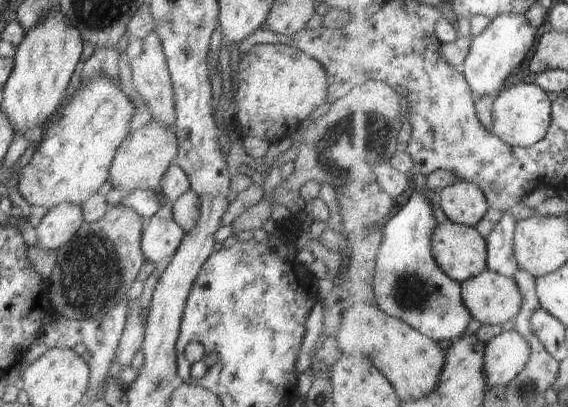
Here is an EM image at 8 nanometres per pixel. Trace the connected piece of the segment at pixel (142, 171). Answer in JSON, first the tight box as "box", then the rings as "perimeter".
{"box":[109,118,178,195],"perimeter":[[[152,118],[148,125],[144,125],[135,131],[129,131],[128,137],[120,144],[114,154],[109,167],[109,181],[112,189],[122,191],[123,195],[130,195],[135,191],[156,189],[166,170],[171,166],[172,159],[178,151],[177,135],[170,127],[160,125]]]}

